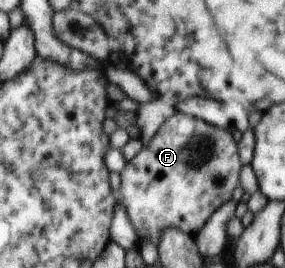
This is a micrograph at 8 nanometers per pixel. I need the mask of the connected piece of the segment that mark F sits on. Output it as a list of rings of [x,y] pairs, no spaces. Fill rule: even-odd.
[[[175,112],[157,128],[157,133],[151,137],[151,141],[143,145],[133,159],[127,161],[123,171],[119,173],[120,185],[115,201],[120,201],[124,207],[138,243],[146,241],[157,247],[161,239],[159,235],[167,227],[179,229],[194,237],[209,216],[227,199],[232,199],[235,187],[238,186],[241,165],[237,140],[232,133],[199,118]]]

